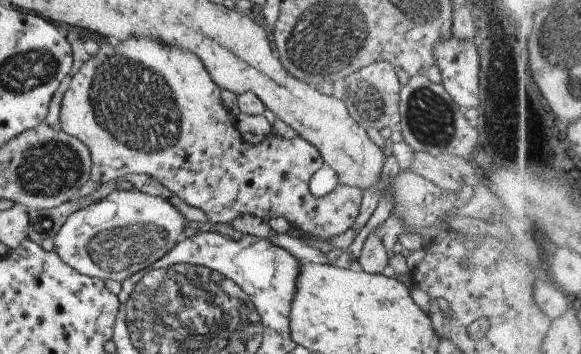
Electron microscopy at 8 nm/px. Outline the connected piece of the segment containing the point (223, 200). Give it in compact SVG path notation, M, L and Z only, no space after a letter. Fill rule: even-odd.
M139 37L138 39L124 39L124 41L116 43L116 45L110 45L110 43L98 45L98 51L94 55L90 54L90 59L86 59L80 65L80 69L72 75L70 83L68 83L68 89L62 95L58 119L60 123L57 127L66 135L70 135L81 141L86 146L86 149L88 149L91 161L91 169L88 177L90 181L100 185L111 182L112 180L119 182L124 175L130 175L130 173L144 173L144 175L156 179L162 187L166 187L172 195L176 195L186 205L203 211L211 223L231 223L235 218L242 215L260 217L260 219L266 222L273 217L284 217L292 228L297 228L303 233L311 234L318 239L326 241L330 237L338 237L341 233L348 231L359 211L362 191L355 187L337 183L336 187L326 195L320 197L310 195L308 182L310 181L310 177L320 169L320 166L323 164L323 158L320 157L318 150L311 143L302 139L302 137L295 136L291 139L285 139L270 133L264 140L256 143L256 145L250 145L250 143L242 141L240 133L236 131L235 117L222 106L220 89L208 77L208 73L206 73L206 69L200 63L200 60L195 55L192 55L192 53L176 49L176 47L156 41L156 39Z

